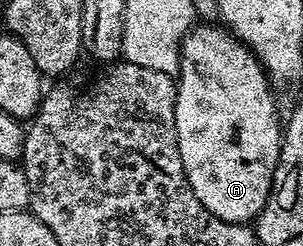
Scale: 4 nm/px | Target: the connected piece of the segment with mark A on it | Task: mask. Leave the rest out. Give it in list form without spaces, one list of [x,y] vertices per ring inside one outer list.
[[[219,25],[192,26],[183,39],[179,57],[175,89],[175,132],[189,185],[193,193],[197,193],[201,205],[205,205],[205,209],[209,209],[209,213],[218,219],[227,223],[250,224],[269,197],[272,165],[279,161],[281,119],[275,116],[272,84],[255,56],[230,30]]]

